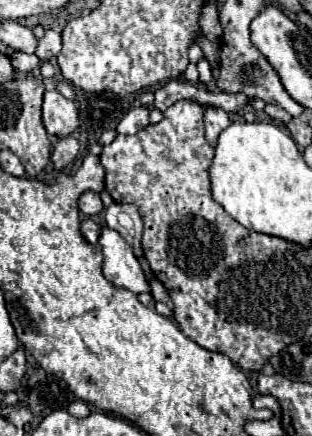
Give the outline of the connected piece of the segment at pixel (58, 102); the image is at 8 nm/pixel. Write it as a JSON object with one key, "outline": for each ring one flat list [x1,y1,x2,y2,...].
{"outline":[[45,91,43,99,43,125,53,137,67,137,79,125,79,113,71,99,63,97,59,91]]}

